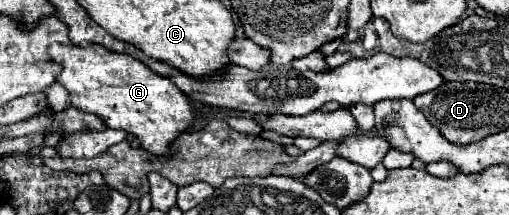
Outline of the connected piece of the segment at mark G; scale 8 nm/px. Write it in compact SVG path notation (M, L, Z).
M68 45L68 47L52 47L52 59L56 59L56 63L62 65L58 83L70 91L70 99L76 109L100 117L106 123L106 127L110 127L110 129L122 129L126 133L132 133L140 141L140 147L156 157L168 155L172 141L176 141L178 135L182 135L184 131L188 131L194 125L196 113L194 113L188 97L170 79L154 73L148 65L144 65L142 61L138 61L126 53L104 51L104 47L100 47L100 45L96 45L96 47Z

